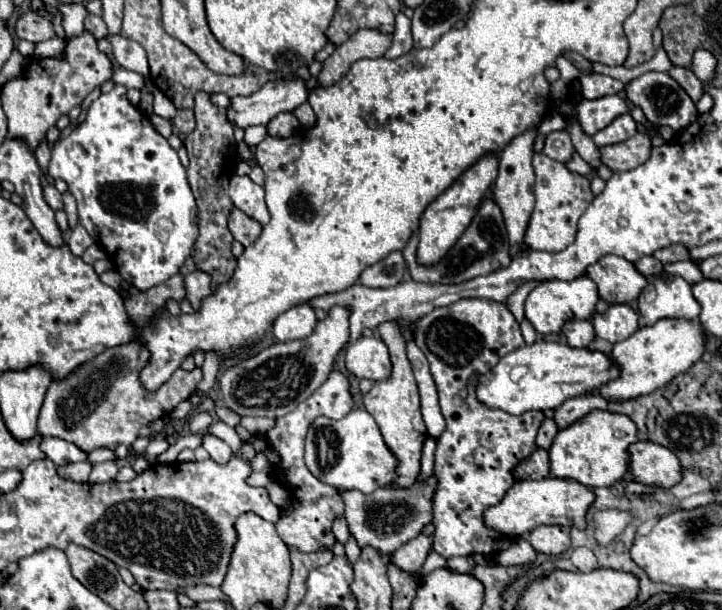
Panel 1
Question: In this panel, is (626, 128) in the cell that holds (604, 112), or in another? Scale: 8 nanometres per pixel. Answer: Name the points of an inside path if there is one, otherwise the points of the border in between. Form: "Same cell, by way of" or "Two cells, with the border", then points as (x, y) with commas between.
Two cells, with the border (593, 137), (599, 130), (603, 130), (603, 128), (606, 128), (613, 122), (617, 116), (630, 113)

